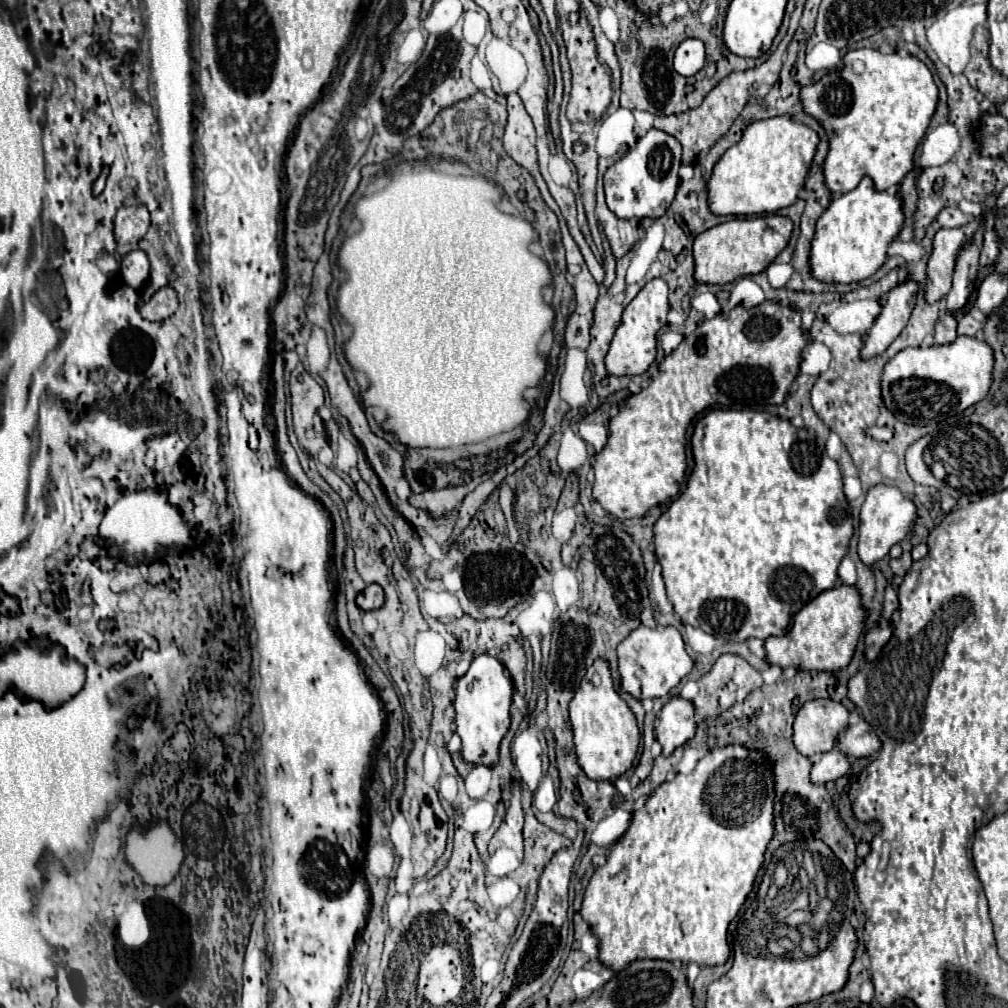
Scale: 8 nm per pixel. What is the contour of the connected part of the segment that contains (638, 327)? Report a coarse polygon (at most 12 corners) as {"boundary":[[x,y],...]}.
{"boundary":[[663,278],[649,280],[625,308],[607,372],[635,376],[657,356],[667,326]]}

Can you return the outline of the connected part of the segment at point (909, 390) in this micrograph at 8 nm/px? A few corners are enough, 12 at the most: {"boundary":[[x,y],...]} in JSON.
{"boundary":[[977,338],[905,348],[885,406],[937,424],[981,402],[993,348]]}

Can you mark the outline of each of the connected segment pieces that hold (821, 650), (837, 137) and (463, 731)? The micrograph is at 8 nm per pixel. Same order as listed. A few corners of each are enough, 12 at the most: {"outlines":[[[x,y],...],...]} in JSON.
{"outlines":[[[855,586],[821,592],[789,632],[767,662],[843,670],[869,610]],[[845,54],[801,90],[825,184],[899,186],[939,90],[915,56]],[[477,656],[457,680],[467,762],[495,766],[511,726],[513,682]]]}

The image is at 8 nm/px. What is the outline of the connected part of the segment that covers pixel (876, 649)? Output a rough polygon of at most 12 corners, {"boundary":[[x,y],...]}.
{"boundary":[[879,626],[865,636],[865,656],[875,660],[893,632]]}

